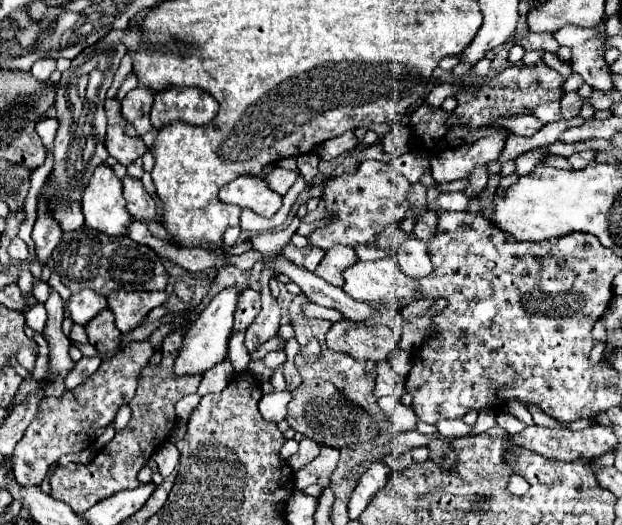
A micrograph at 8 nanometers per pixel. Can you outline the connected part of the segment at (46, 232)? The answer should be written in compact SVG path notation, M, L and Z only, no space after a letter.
M39 204L37 208L37 222L31 236L35 242L35 252L39 260L45 264L55 246L61 242L63 230L59 230L59 224L55 222L55 218L51 218L51 214L47 214L47 206L43 204Z

